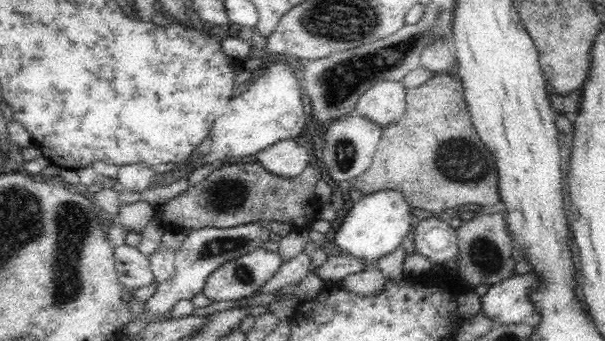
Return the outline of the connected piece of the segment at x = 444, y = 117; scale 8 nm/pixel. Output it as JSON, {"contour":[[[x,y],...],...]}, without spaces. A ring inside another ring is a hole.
{"contour":[[[438,74],[417,88],[405,89],[405,99],[406,110],[402,118],[381,130],[377,152],[370,168],[352,180],[355,194],[359,196],[376,191],[396,191],[404,197],[408,207],[421,208],[433,216],[465,204],[488,206],[500,202],[495,161],[475,131],[462,83],[450,75]]]}

